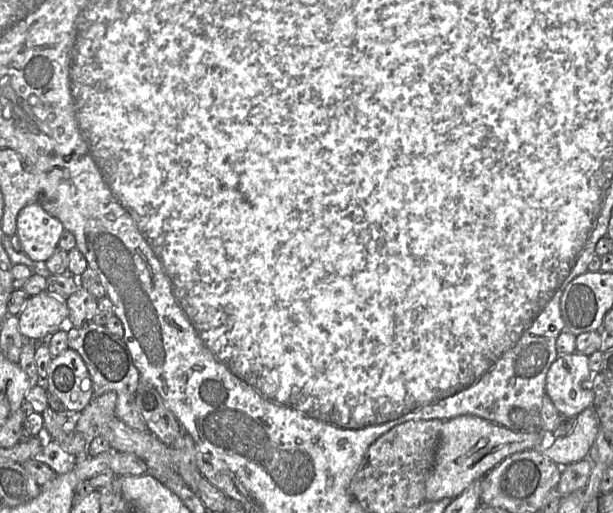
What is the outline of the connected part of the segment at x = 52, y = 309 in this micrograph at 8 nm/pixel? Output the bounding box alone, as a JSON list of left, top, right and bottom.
[19,291,69,342]

